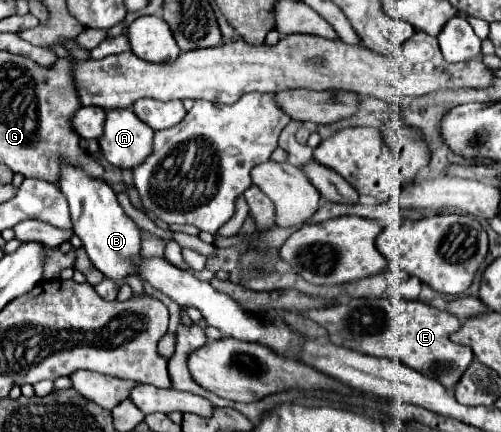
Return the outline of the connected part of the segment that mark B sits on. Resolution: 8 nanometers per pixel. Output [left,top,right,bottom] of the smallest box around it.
[58,161,140,285]

